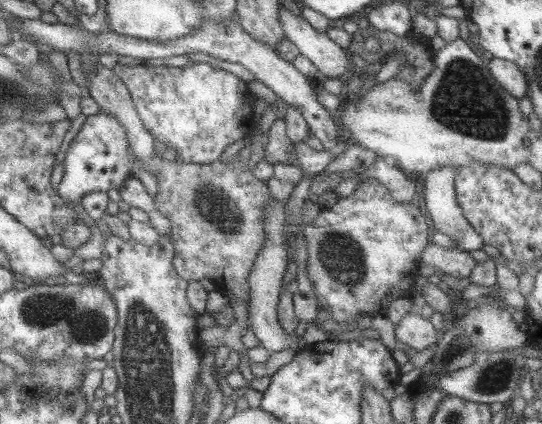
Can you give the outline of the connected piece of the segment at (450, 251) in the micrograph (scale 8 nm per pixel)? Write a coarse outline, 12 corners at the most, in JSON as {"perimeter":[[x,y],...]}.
{"perimeter":[[429,243],[417,258],[425,271],[468,277],[475,253]]}

